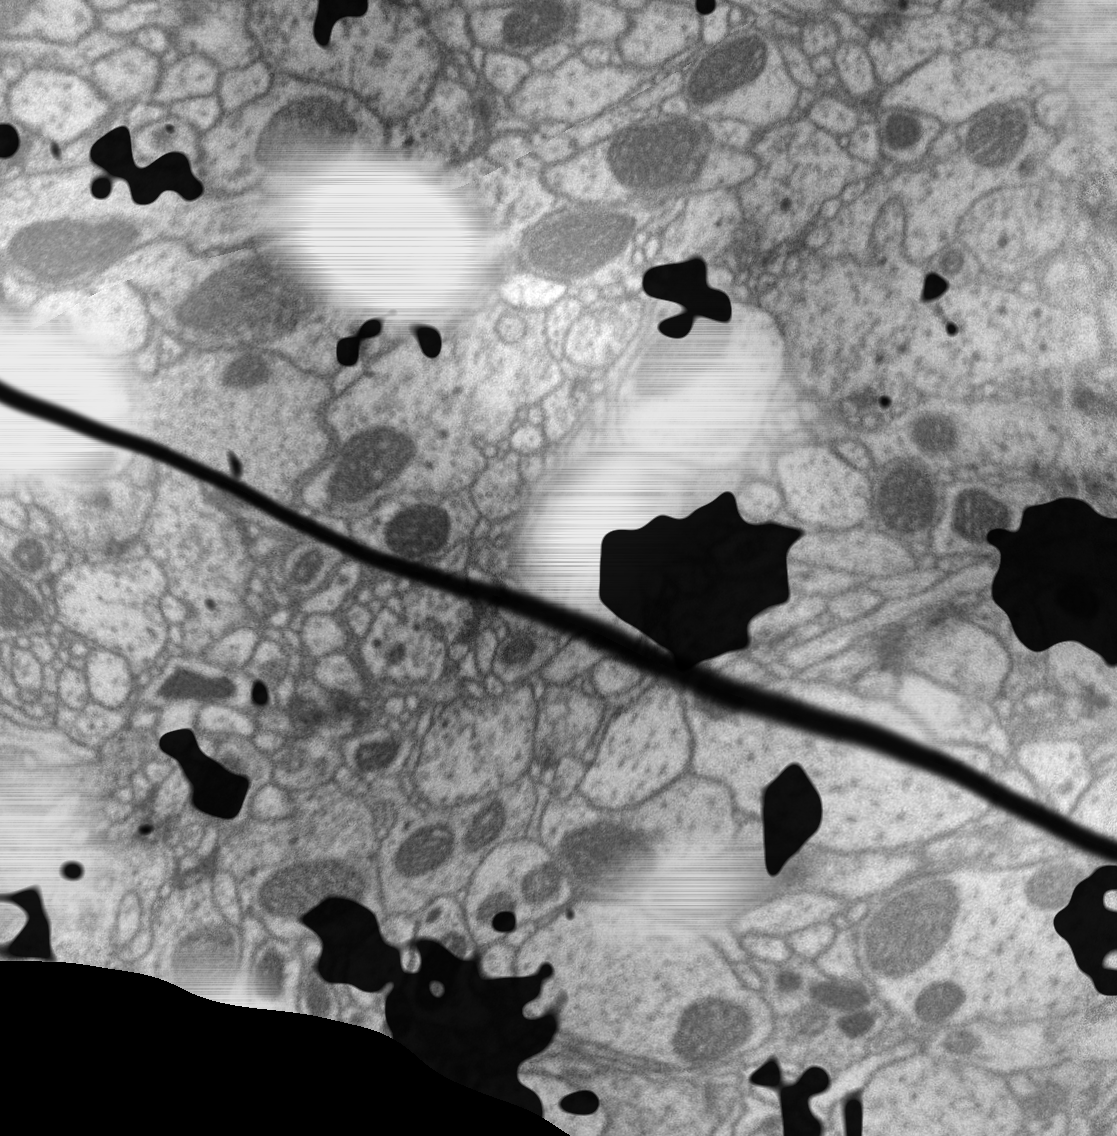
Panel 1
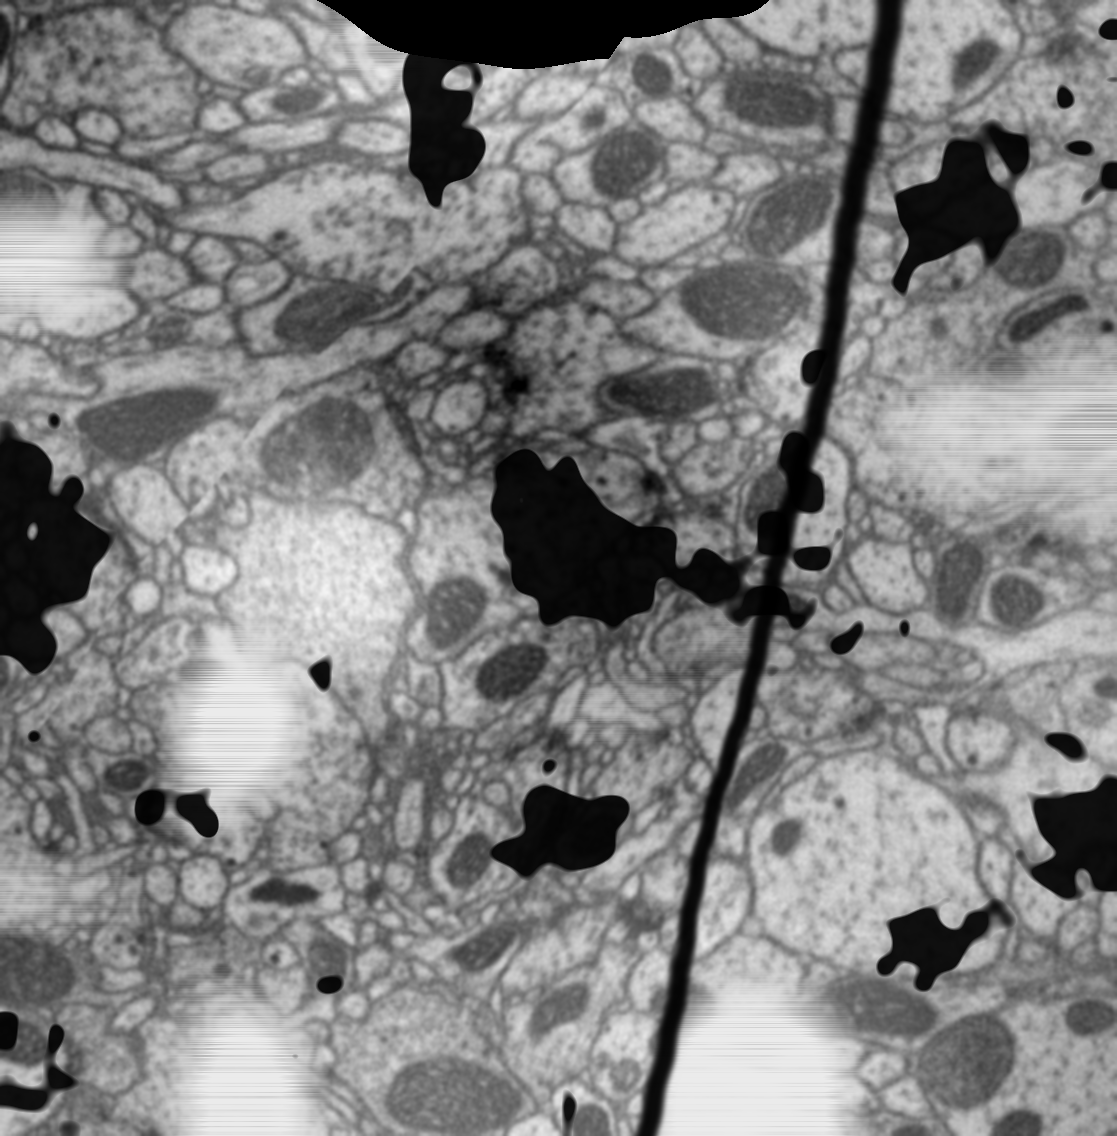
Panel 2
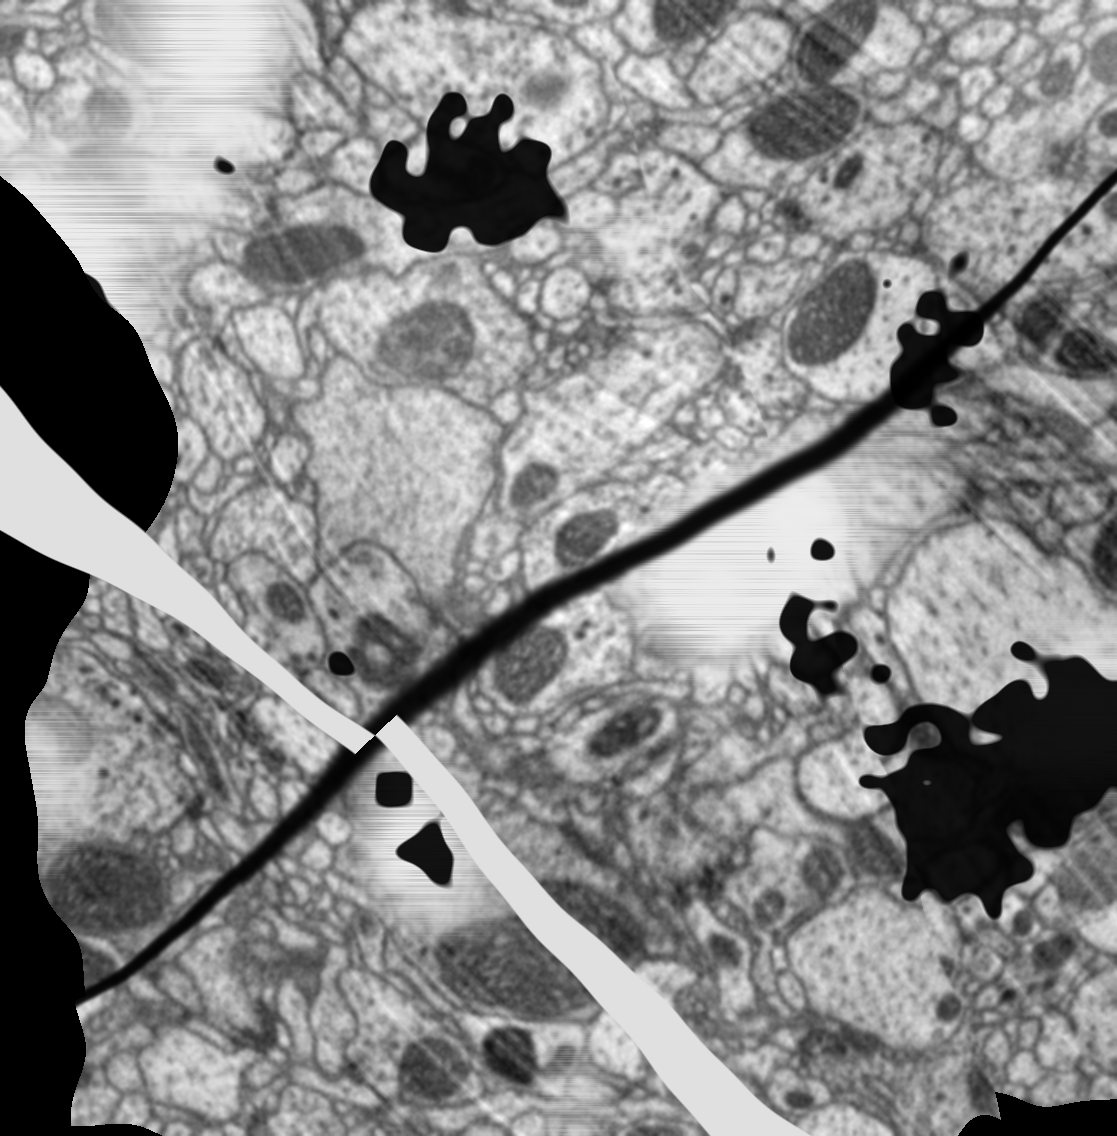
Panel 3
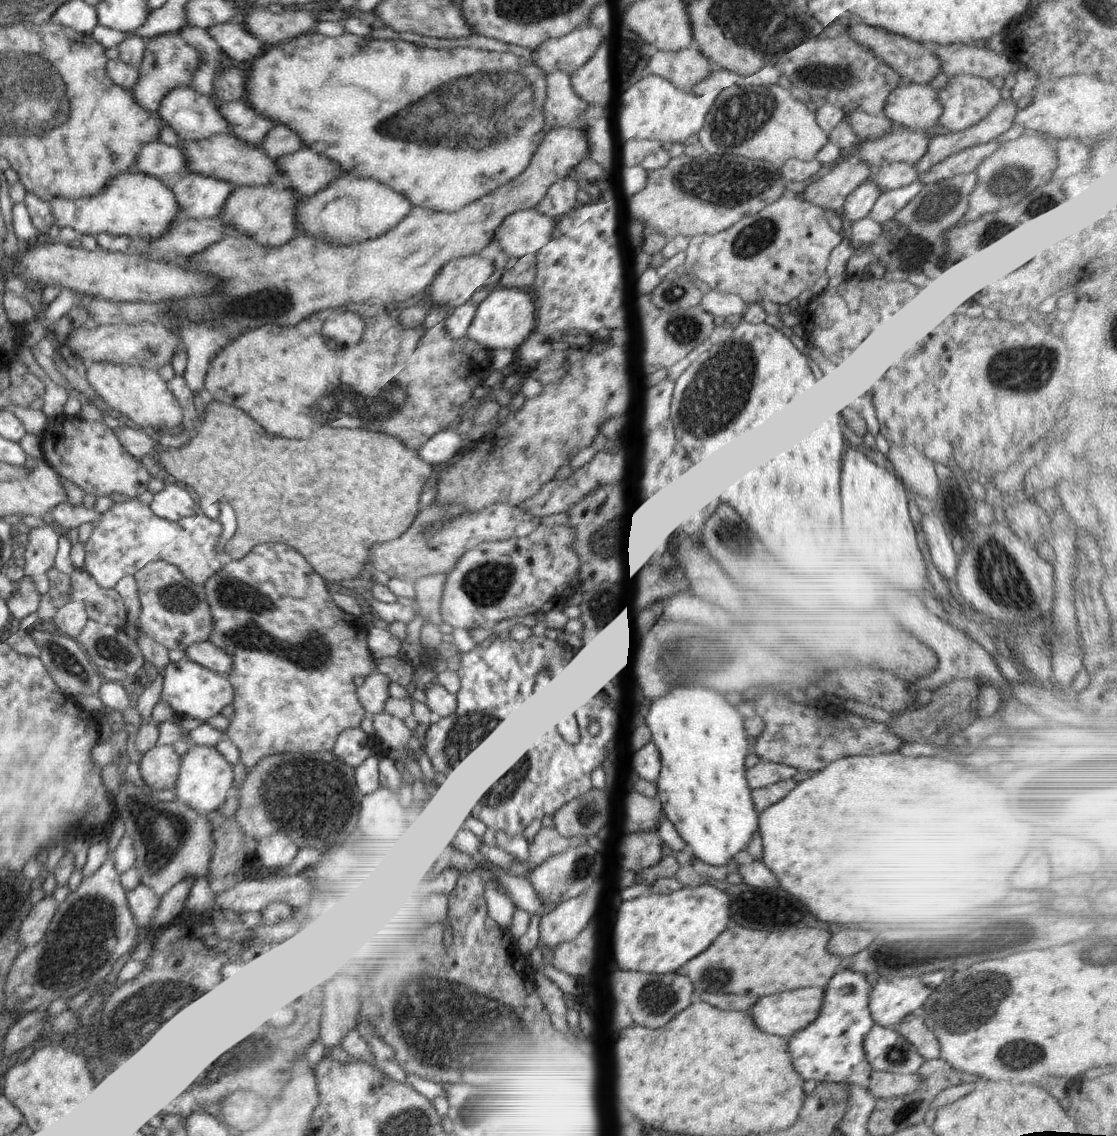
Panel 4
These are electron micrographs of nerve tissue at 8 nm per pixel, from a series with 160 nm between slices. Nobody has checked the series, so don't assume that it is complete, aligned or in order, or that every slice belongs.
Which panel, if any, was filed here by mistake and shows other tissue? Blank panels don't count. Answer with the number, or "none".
none

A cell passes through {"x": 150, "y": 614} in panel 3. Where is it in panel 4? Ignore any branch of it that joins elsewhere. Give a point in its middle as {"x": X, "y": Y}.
{"x": 43, "y": 543}

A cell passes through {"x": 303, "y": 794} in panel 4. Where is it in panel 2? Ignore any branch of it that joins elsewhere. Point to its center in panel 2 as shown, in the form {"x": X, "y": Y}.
{"x": 327, "y": 960}

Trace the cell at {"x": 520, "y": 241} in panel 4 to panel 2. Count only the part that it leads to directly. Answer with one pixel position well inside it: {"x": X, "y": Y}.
{"x": 477, "y": 328}

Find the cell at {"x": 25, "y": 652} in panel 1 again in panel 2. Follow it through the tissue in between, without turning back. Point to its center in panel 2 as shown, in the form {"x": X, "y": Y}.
{"x": 84, "y": 893}

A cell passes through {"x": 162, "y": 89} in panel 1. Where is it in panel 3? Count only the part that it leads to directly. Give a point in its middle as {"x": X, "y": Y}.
{"x": 343, "y": 76}

